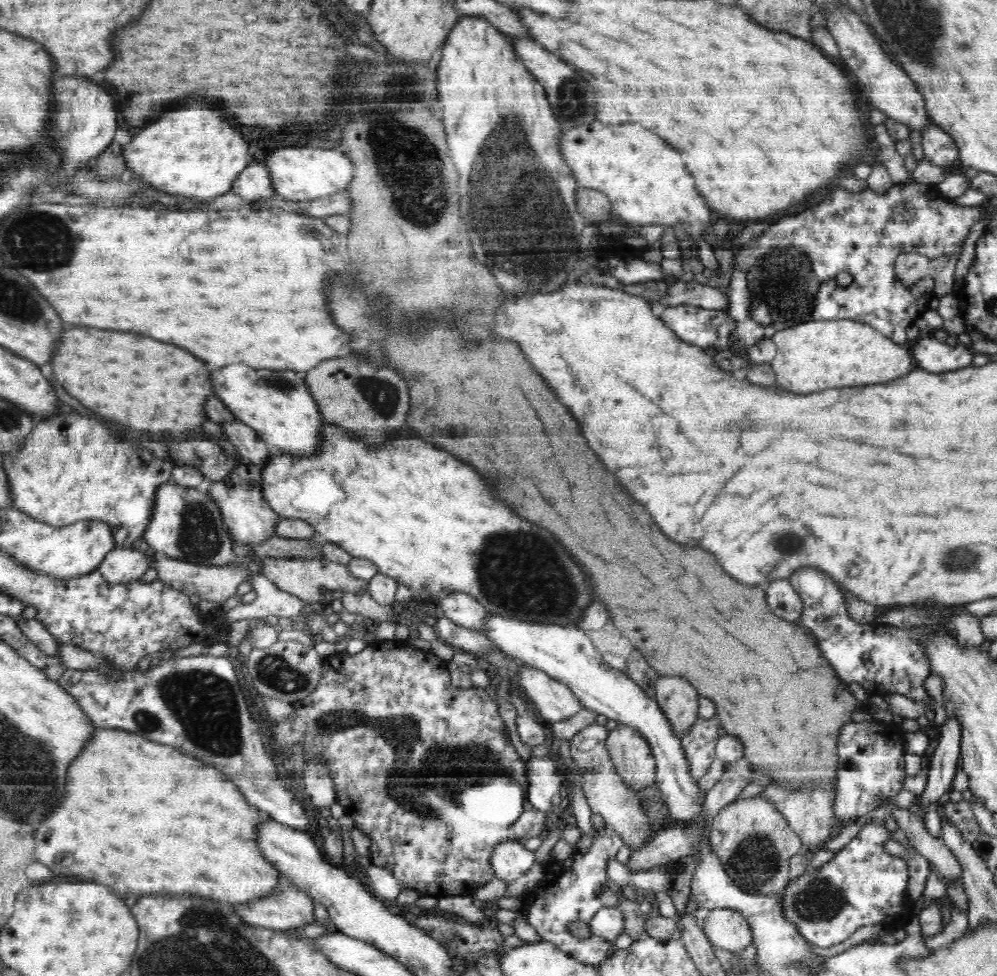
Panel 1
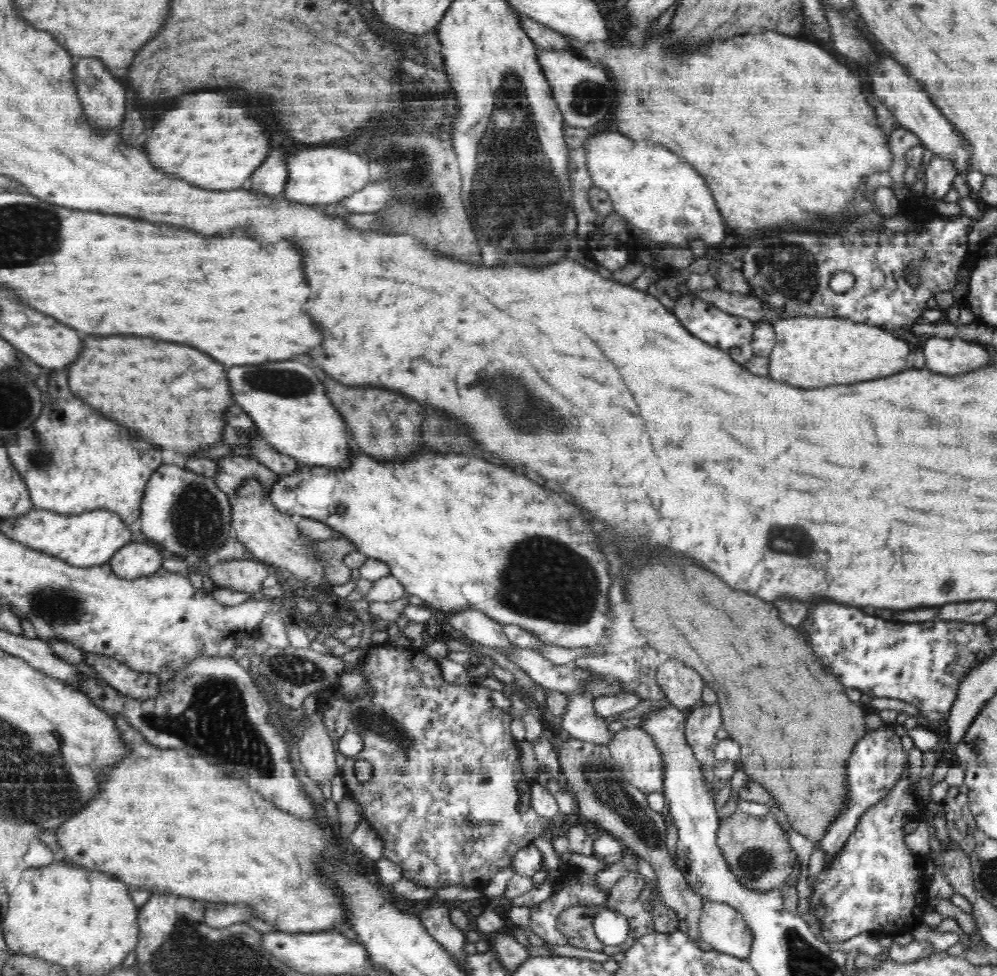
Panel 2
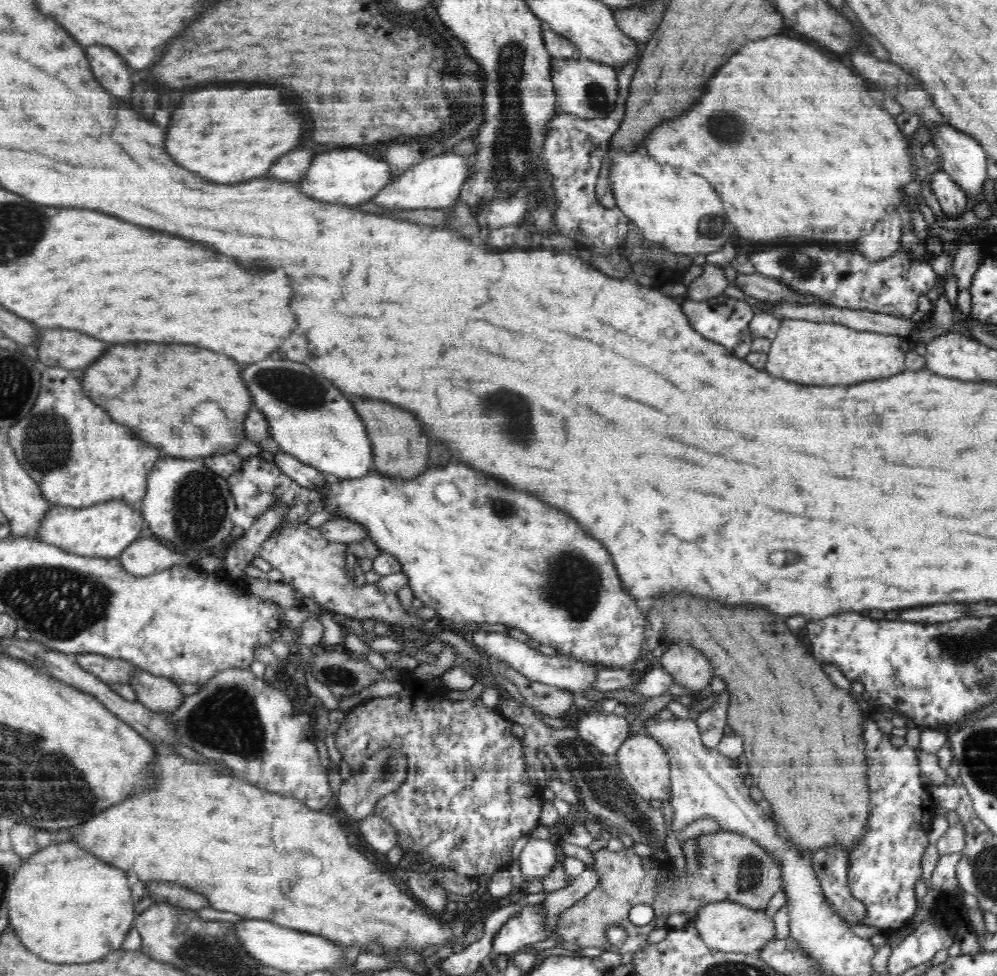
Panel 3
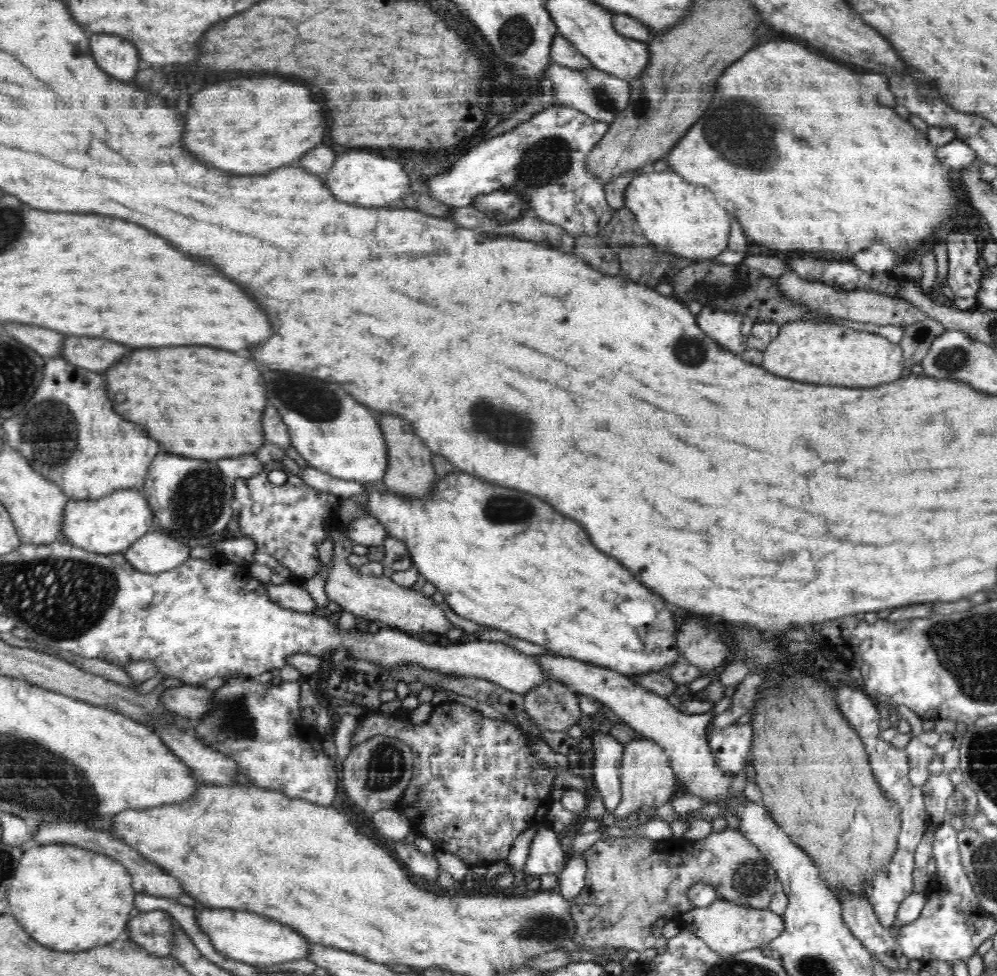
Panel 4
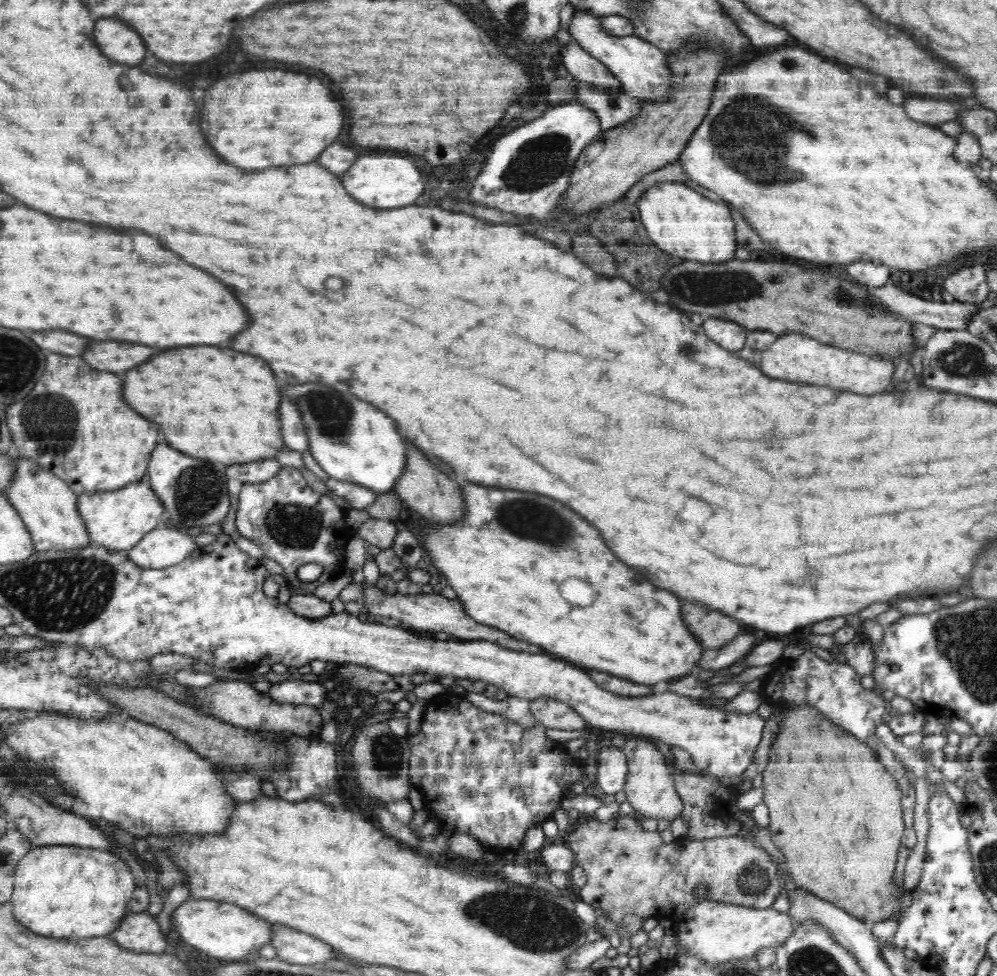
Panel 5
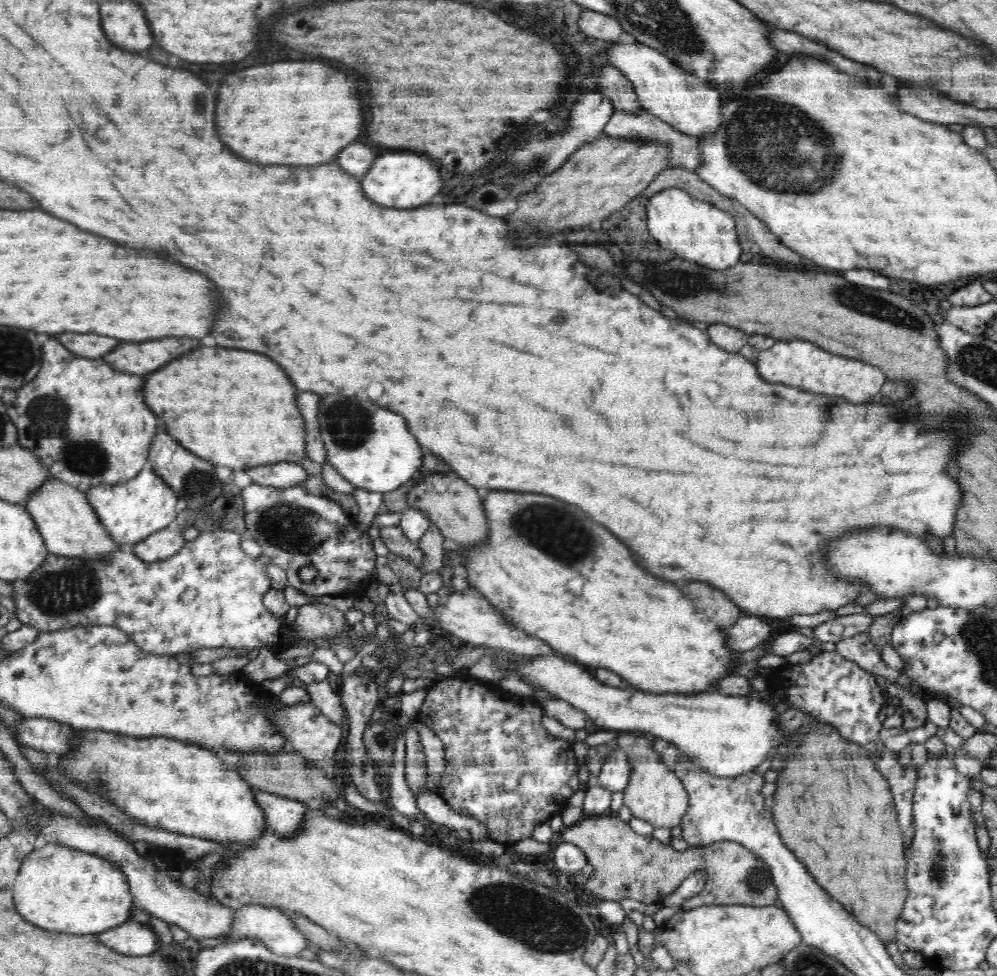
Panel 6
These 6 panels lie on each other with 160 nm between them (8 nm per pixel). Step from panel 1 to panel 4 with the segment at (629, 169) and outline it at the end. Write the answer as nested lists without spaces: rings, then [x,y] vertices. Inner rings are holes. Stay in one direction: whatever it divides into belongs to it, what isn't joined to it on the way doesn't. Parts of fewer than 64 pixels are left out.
[[[674,171],[640,173],[626,186],[625,207],[634,214],[642,234],[662,254],[680,255],[685,259],[705,260],[727,249],[731,216],[706,188],[684,180]]]

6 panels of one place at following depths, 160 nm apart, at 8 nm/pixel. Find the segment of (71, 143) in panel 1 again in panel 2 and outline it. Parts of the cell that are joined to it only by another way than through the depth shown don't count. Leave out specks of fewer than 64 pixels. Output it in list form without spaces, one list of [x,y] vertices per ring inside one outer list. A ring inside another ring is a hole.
[[[82,58],[76,64],[80,64],[76,72],[80,72],[80,96],[88,104],[88,116],[96,124],[118,126],[126,112],[126,88],[96,58]]]

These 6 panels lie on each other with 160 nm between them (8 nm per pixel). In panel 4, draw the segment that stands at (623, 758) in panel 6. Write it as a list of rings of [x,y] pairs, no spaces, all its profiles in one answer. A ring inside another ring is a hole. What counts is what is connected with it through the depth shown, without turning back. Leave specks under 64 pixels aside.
[[[591,732],[594,751],[593,780],[610,814],[621,803],[620,769],[624,744],[610,733]]]

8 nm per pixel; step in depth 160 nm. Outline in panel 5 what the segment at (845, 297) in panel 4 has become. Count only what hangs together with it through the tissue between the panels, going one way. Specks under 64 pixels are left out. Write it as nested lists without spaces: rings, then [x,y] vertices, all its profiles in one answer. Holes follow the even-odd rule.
[[[886,283],[880,288],[874,288],[874,294],[888,304],[888,308],[896,308],[900,316],[912,323],[935,326],[939,330],[965,330],[971,316],[979,311],[978,305],[963,301],[946,303],[929,301],[906,293],[902,288]]]

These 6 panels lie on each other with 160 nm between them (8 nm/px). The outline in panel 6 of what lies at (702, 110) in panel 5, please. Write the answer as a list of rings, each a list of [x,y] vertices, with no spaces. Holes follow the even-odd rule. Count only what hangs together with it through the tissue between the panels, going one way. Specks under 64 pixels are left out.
[[[606,136],[604,138],[592,140],[592,144],[582,146],[572,153],[570,160],[552,176],[544,178],[538,186],[536,194],[530,196],[520,196],[518,198],[518,210],[508,216],[508,224],[516,230],[516,226],[552,226],[558,232],[564,230],[578,230],[584,224],[604,220],[618,212],[626,206],[632,198],[636,198],[662,170],[668,166],[676,166],[676,163],[669,164],[667,153],[671,148],[666,148],[661,144],[654,143],[632,143],[632,141],[620,139],[619,137]]]

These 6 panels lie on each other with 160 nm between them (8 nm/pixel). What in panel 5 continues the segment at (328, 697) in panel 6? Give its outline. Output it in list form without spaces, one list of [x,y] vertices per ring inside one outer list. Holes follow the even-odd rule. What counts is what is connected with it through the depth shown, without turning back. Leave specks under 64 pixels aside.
[[[292,677],[288,681],[274,683],[265,694],[272,701],[282,705],[309,705],[316,708],[323,706],[327,697],[321,679],[308,682],[299,677]]]

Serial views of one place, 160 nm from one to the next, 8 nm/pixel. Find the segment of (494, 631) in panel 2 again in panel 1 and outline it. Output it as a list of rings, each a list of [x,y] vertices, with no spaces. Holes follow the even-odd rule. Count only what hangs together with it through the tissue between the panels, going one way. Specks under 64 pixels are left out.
[[[464,594],[450,595],[439,601],[444,617],[475,632],[482,632],[488,612],[472,597]]]

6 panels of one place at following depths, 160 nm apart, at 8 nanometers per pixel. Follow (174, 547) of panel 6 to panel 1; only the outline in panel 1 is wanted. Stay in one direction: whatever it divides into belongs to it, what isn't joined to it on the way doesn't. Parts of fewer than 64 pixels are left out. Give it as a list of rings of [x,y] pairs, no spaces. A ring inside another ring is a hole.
[[[114,548],[100,564],[100,573],[104,581],[112,584],[130,583],[139,581],[151,567],[152,557],[143,553],[142,549]]]

